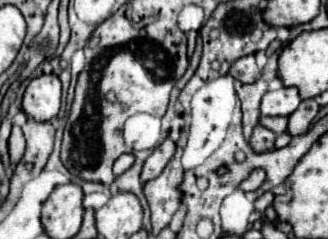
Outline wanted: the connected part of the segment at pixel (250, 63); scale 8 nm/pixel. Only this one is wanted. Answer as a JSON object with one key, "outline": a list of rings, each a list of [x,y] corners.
{"outline":[[[247,55],[247,57],[241,57],[237,59],[231,69],[229,69],[229,75],[241,83],[253,83],[259,79],[261,75],[261,69],[257,67],[255,63],[255,57],[253,55]]]}

